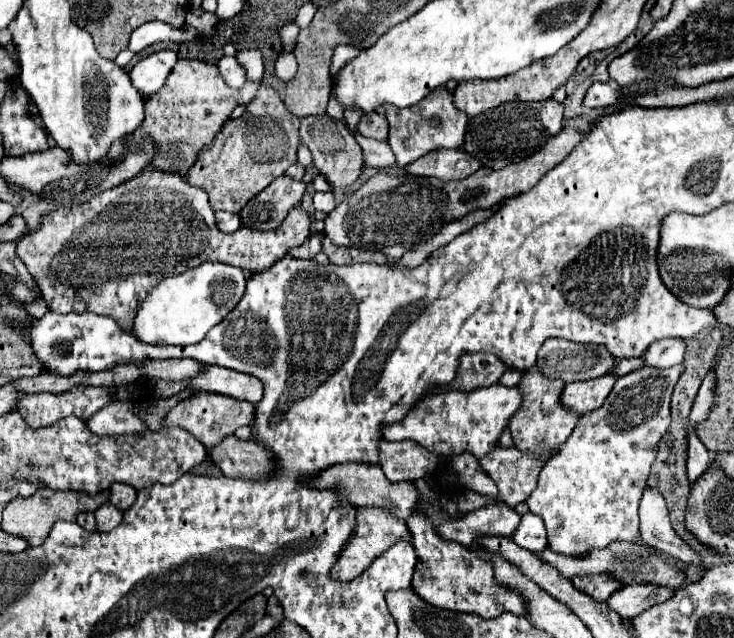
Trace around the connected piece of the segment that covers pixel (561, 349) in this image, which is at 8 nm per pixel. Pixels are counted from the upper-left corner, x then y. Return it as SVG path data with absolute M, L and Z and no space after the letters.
M547 339L537 353L535 367L547 379L563 379L565 383L573 383L573 381L587 381L587 379L597 379L597 377L609 375L609 373L613 373L615 363L617 363L617 359L605 345L575 343L575 341L565 341L565 339Z

